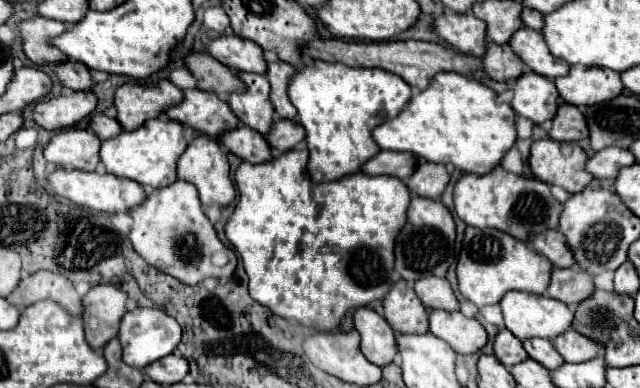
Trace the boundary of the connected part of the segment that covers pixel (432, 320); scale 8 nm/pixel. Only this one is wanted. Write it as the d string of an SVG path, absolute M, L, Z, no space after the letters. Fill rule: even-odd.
M429 309L429 331L451 345L455 353L477 353L487 343L487 333L477 319L463 317L457 311Z

